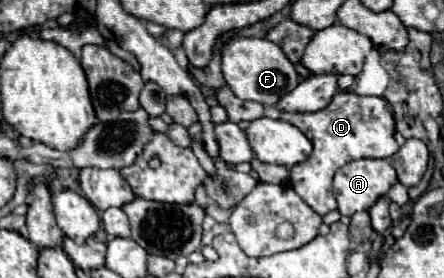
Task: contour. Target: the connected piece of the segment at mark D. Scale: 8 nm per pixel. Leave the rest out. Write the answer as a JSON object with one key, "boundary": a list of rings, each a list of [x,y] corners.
{"boundary":[[[354,92],[336,94],[334,100],[318,112],[282,112],[282,120],[300,128],[312,142],[314,150],[308,160],[290,168],[290,182],[294,192],[320,216],[336,210],[332,178],[344,164],[360,158],[390,158],[398,152],[394,140],[396,122],[384,98],[358,96]]]}

